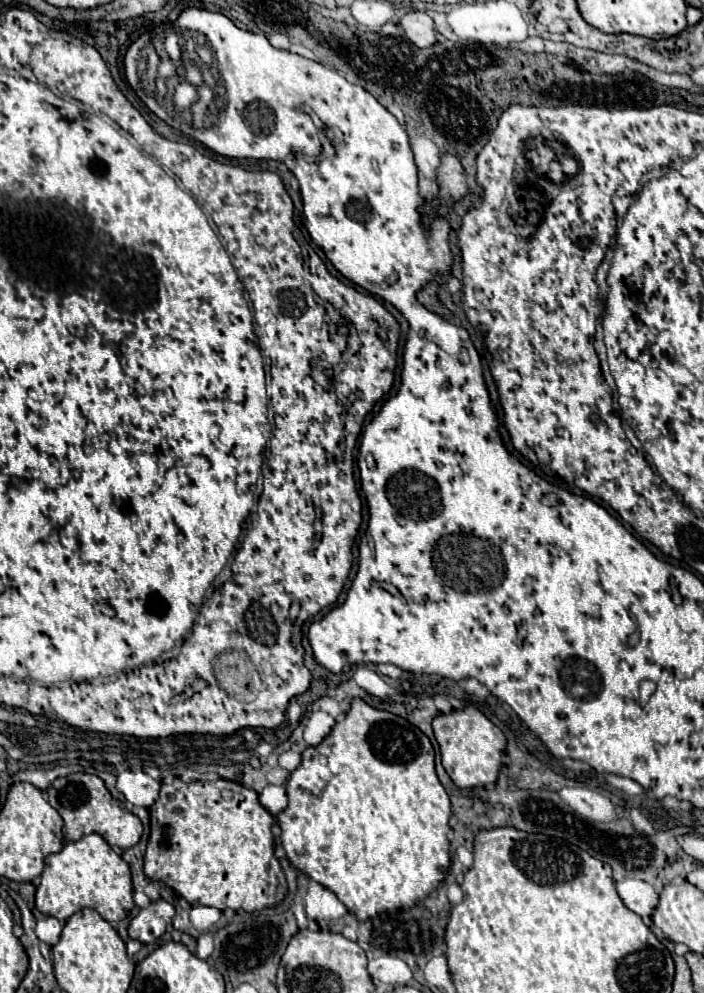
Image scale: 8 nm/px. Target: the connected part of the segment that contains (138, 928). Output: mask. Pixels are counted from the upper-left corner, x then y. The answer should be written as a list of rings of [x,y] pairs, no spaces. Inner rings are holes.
[[[156,900],[148,908],[142,908],[136,918],[130,920],[128,936],[144,944],[154,942],[166,932],[166,926],[172,922],[174,906],[166,900]]]

